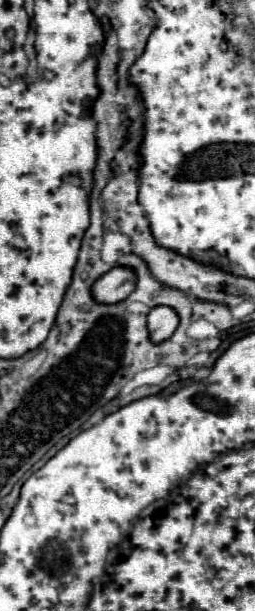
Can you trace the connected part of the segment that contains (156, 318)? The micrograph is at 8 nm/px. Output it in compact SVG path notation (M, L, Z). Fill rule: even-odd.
M154 306L148 312L150 338L154 338L154 342L162 342L162 340L170 338L174 334L174 330L178 328L178 324L180 324L180 318L170 306Z

